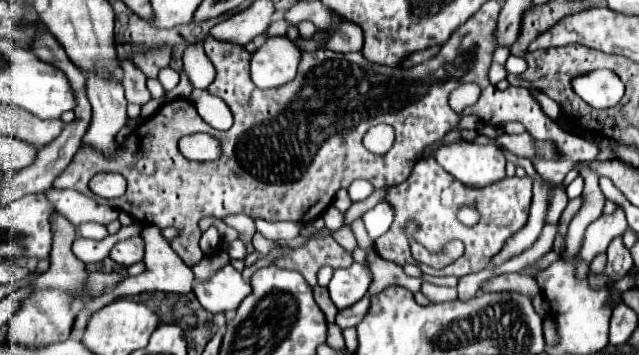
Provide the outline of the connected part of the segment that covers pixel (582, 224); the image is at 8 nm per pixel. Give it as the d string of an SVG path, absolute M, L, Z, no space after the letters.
M584 165L580 169L580 177L584 177L584 193L582 193L582 199L584 199L584 205L582 209L576 213L576 217L570 221L570 227L568 227L568 235L566 235L566 251L562 253L566 259L572 259L572 255L578 253L580 249L580 241L584 237L584 229L596 221L596 217L602 215L602 207L604 207L604 195L598 187L598 173L592 169L592 165Z

